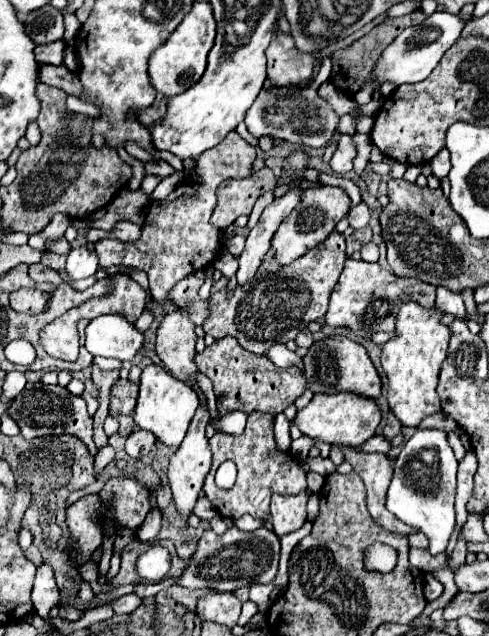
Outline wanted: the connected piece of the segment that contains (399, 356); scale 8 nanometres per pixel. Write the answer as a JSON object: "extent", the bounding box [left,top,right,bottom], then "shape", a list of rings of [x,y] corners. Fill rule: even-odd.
{"extent":[382,303,450,427],"shape":[[[404,303],[396,323],[398,337],[382,347],[382,367],[388,377],[388,405],[396,419],[406,427],[418,427],[426,415],[440,411],[436,385],[450,341],[448,327],[440,325],[440,317],[442,315],[436,309],[420,309],[416,303]]]}

